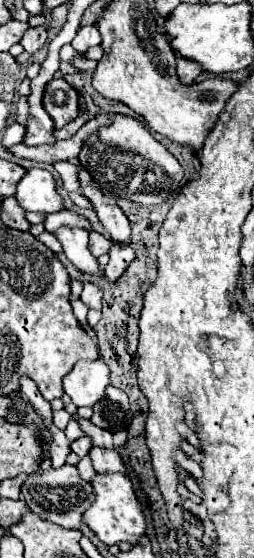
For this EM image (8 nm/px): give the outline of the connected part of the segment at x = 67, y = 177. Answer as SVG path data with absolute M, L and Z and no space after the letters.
M61 160L61 162L55 162L53 166L59 172L59 176L63 178L63 184L69 192L79 190L79 172L81 172L79 164L73 164L71 160Z

